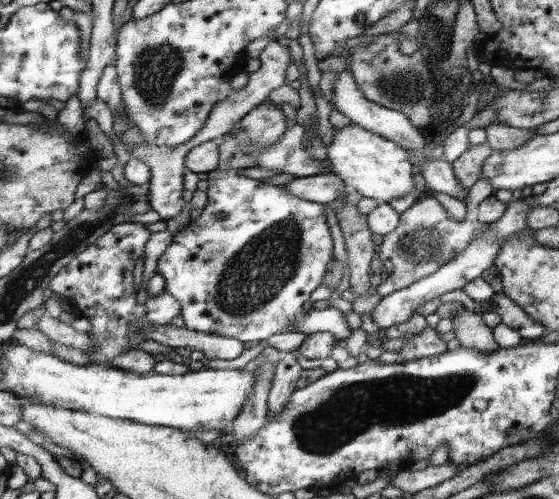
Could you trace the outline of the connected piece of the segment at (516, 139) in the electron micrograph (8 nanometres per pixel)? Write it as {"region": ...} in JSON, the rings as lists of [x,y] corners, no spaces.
{"region":[[[495,121],[485,128],[488,145],[496,151],[510,151],[518,149],[521,145],[526,145],[530,141],[538,129],[520,129],[517,127],[507,126]]]}

